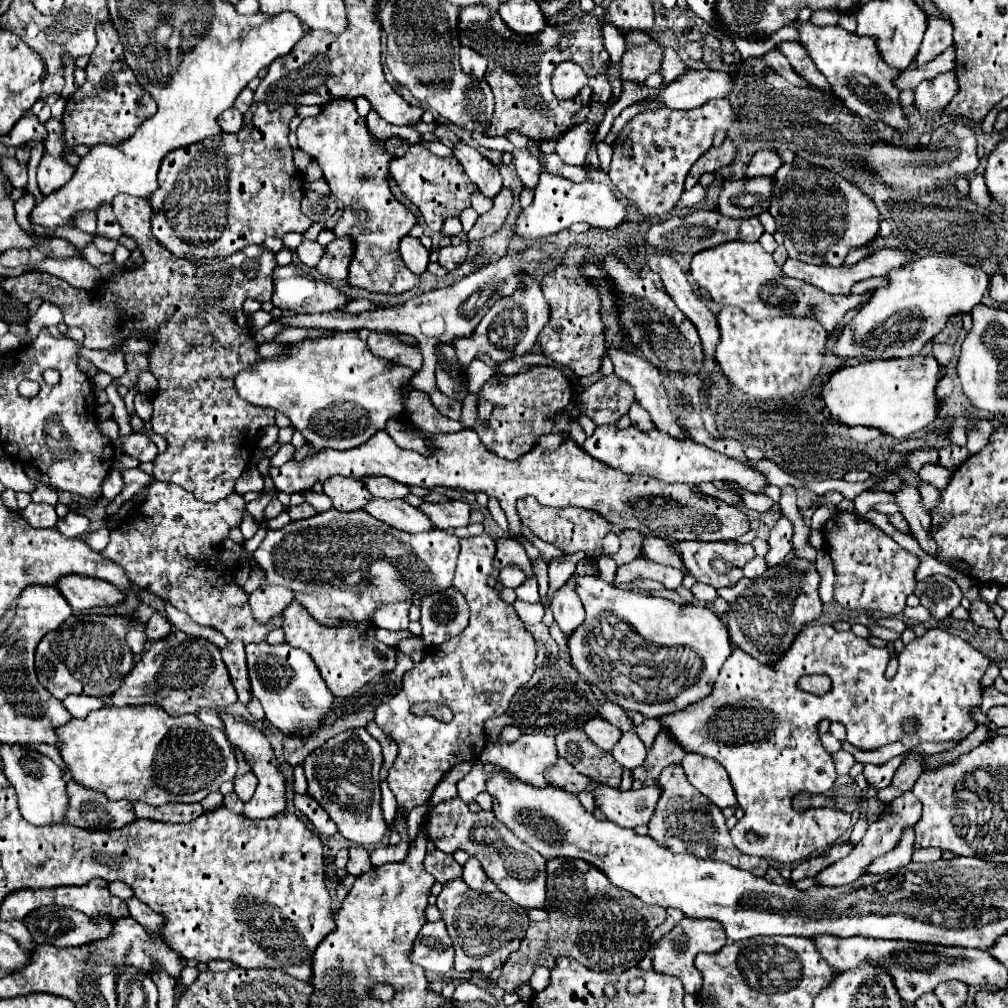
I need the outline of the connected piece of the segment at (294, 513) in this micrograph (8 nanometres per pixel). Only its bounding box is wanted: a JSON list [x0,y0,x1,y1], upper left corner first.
[288,503,316,521]

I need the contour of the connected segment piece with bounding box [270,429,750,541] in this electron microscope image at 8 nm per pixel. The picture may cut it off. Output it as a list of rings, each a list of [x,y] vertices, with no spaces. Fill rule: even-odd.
[[[474,429],[434,435],[430,437],[430,443],[430,455],[424,457],[418,451],[398,447],[396,441],[386,435],[386,431],[378,431],[372,439],[368,439],[368,443],[362,443],[352,451],[318,451],[316,455],[308,455],[304,461],[292,459],[282,467],[270,467],[270,477],[274,487],[284,493],[308,491],[314,483],[324,483],[324,479],[332,475],[356,479],[380,475],[396,479],[404,485],[430,489],[442,485],[468,493],[482,491],[500,501],[512,539],[523,537],[516,501],[526,495],[536,497],[538,503],[548,507],[588,507],[590,511],[600,511],[600,515],[604,515],[604,519],[608,519],[608,523],[614,527],[636,529],[646,535],[650,531],[650,535],[666,541],[734,541],[750,531],[750,521],[742,511],[738,511],[738,507],[700,493],[696,485],[666,485],[652,477],[626,475],[608,467],[606,463],[600,463],[598,459],[592,459],[592,455],[584,453],[578,443],[574,443],[570,437],[564,439],[564,435],[558,431],[538,437],[534,447],[514,461],[502,459],[488,451]],[[636,497],[642,497],[644,501],[634,501]]]

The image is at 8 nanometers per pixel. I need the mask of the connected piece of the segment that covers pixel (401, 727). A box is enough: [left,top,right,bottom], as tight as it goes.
[374,533,536,817]

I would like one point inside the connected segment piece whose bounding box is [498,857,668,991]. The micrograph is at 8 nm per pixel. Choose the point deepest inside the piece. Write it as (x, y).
(606, 929)

